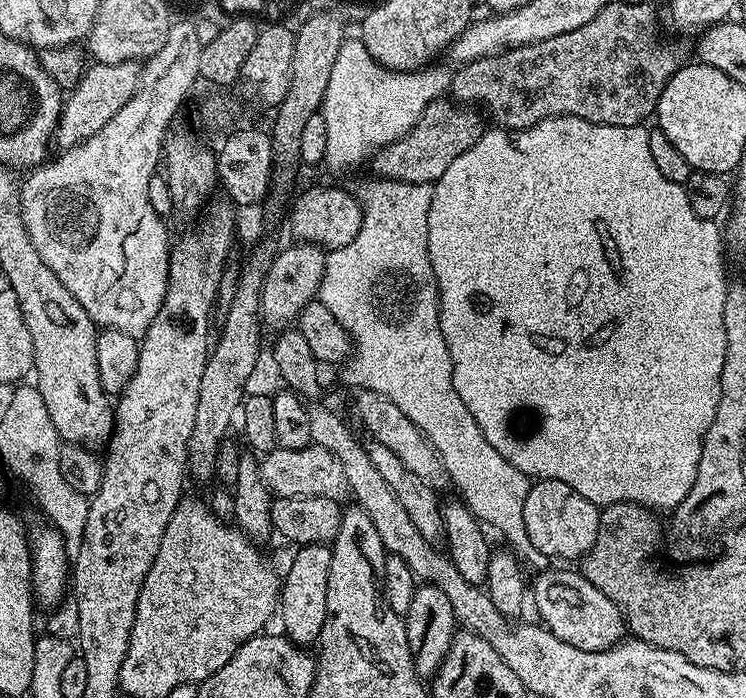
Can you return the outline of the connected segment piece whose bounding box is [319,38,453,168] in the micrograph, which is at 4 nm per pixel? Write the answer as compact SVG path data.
M346 38L342 42L342 46L338 50L338 56L334 58L334 66L330 69L330 82L326 85L326 94L324 95L324 102L320 106L319 115L323 116L326 122L326 154L324 155L325 161L330 165L333 164L336 168L348 168L351 164L360 164L369 159L373 154L380 151L381 148L386 147L387 144L392 144L396 140L400 140L403 136L407 136L409 130L411 130L418 122L418 118L422 118L422 110L426 110L426 106L430 106L430 102L437 98L443 97L445 93L451 89L452 86L452 74L453 69L448 68L436 68L437 66L428 66L423 70L417 70L415 72L393 72L391 68L383 68L373 58L372 55L366 50L359 38Z

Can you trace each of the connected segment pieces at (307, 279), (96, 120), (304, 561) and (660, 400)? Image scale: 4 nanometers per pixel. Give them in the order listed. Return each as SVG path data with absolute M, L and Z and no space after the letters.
M292 242L289 248L281 247L277 251L270 270L264 276L260 295L260 315L267 327L269 324L275 330L287 329L299 317L300 311L310 301L317 299L324 273L325 255L325 249L320 245L303 242Z
M135 63L127 64L97 64L85 67L84 77L78 86L67 93L64 107L60 109L60 123L56 126L55 139L64 143L65 149L89 140L136 92L138 83L138 68Z
M302 544L293 552L296 553L288 564L288 573L282 576L278 616L284 619L283 635L295 644L312 646L319 641L326 622L326 582L330 582L332 550L327 544Z
M552 116L552 117L551 117L551 118L549 118L549 120L543 120L543 121L542 121L542 122L538 122L538 123L537 123L537 124L535 124L535 125L534 125L534 127L533 127L533 128L518 128L518 129L515 129L515 130L509 130L509 129L507 129L507 128L502 128L502 127L499 127L499 126L492 126L492 127L489 127L489 128L488 128L488 129L487 129L487 131L485 131L485 133L484 133L484 135L482 135L482 136L480 136L480 137L479 137L479 138L478 138L478 142L474 142L474 146L470 146L470 150L466 150L466 151L465 151L465 152L463 152L463 153L462 153L462 154L458 154L458 158L454 158L454 162L450 162L450 166L446 166L446 174L442 174L442 178L438 178L438 179L437 179L437 180L436 180L436 183L435 183L435 185L434 185L434 187L433 187L433 189L432 189L432 201L431 201L431 202L430 202L430 218L429 218L429 219L428 219L428 221L429 221L429 222L430 222L430 230L429 230L429 231L428 231L428 249L429 249L429 250L430 250L430 266L431 266L431 267L432 267L432 269L433 269L433 270L434 270L434 278L435 278L435 279L436 279L436 289L438 289L438 290L439 290L439 292L440 292L440 329L441 329L441 330L442 330L442 338L446 338L446 346L447 346L447 347L448 347L448 349L449 349L449 350L450 350L450 362L451 362L451 363L452 363L452 381L453 381L453 382L454 382L454 390L458 390L458 398L462 398L462 402L466 402L466 410L470 410L470 414L474 414L474 422L478 422L478 426L479 426L479 427L480 427L480 429L481 429L481 430L482 430L482 434L486 434L486 442L490 442L490 446L494 446L494 450L498 450L498 454L502 454L502 458L506 458L506 462L510 462L510 466L514 466L514 467L515 467L515 468L517 468L517 469L518 469L518 470L522 470L522 474L526 474L526 475L527 475L527 476L529 476L529 477L530 477L530 478L531 478L531 479L532 479L532 480L533 480L533 481L538 481L538 480L557 480L557 481L558 481L558 482L566 482L566 486L574 486L574 490L578 490L578 494L582 494L582 498L586 498L586 499L587 499L587 500L589 500L589 501L590 501L590 502L594 502L594 503L595 503L595 504L597 504L597 506L607 506L607 505L609 505L609 504L641 504L641 506L642 506L642 507L643 507L643 508L647 508L647 509L649 509L649 510L661 510L661 509L660 509L660 508L668 508L668 509L667 509L667 510L675 510L675 508L676 508L676 507L678 507L678 505L679 505L679 504L680 504L680 503L681 503L681 502L683 502L683 501L684 501L684 499L685 499L685 498L686 498L686 494L690 494L690 486L694 486L694 482L695 482L695 481L696 481L696 475L697 475L697 474L698 474L698 458L699 458L699 457L700 457L700 455L701 455L701 454L702 454L702 442L703 442L703 441L704 441L704 439L705 439L705 438L706 438L706 430L710 430L710 422L714 422L714 414L715 414L715 413L716 413L716 411L717 411L717 410L718 410L718 402L719 402L719 401L720 401L720 379L721 379L721 378L722 378L722 366L723 366L723 365L724 365L724 363L725 363L725 362L726 362L726 326L725 326L725 325L724 325L724 307L725 307L725 306L726 306L726 294L727 294L727 293L728 293L728 290L729 290L729 287L730 287L730 280L727 280L727 278L726 278L726 277L724 277L724 258L723 258L723 256L722 256L722 255L721 255L721 252L722 252L722 250L723 250L723 251L724 251L724 244L723 244L723 241L722 241L722 228L721 228L721 225L720 225L720 224L719 224L719 223L717 223L717 221L715 221L715 220L703 220L703 219L702 219L702 218L698 218L698 217L697 217L697 216L696 216L696 215L695 215L695 214L694 214L694 210L693 210L693 208L692 208L692 207L691 207L691 206L690 206L690 198L689 198L689 197L688 197L688 189L687 189L687 187L685 187L685 185L683 185L683 184L679 184L679 183L678 183L678 182L670 182L670 178L665 178L665 177L664 177L664 176L663 176L663 175L662 175L662 174L661 174L661 172L659 172L659 170L658 170L658 165L656 165L656 164L655 164L655 163L654 163L654 157L653 157L653 156L651 156L651 154L650 154L650 138L649 138L649 137L648 137L648 134L649 134L649 129L648 129L648 128L647 128L647 127L644 127L644 126L641 126L641 125L638 125L638 124L635 124L635 125L634 125L634 126L606 126L606 125L605 125L605 124L595 124L595 123L594 123L594 122L586 122L586 121L585 121L585 120L583 120L583 119L582 119L582 118L578 118L578 117L577 117L577 116Z

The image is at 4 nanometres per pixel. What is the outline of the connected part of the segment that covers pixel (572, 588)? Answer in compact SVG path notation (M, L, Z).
M549 566L535 573L536 581L530 584L530 600L536 603L539 623L554 634L554 638L562 638L562 642L570 642L570 646L578 646L578 650L597 652L614 647L626 636L626 614L587 580L583 571L571 572L568 566Z

